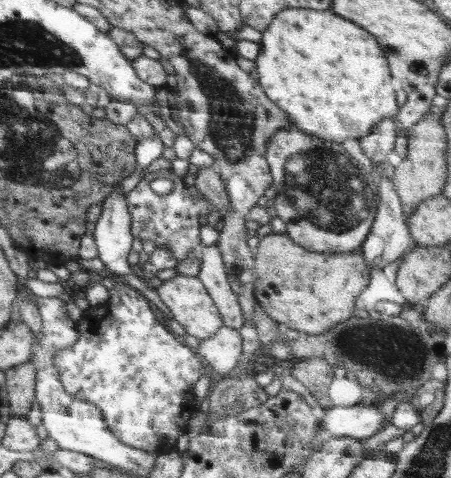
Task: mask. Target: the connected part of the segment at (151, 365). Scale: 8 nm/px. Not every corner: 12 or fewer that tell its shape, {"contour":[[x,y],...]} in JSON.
{"contour":[[124,282],[55,356],[125,444],[175,449],[206,368]]}

